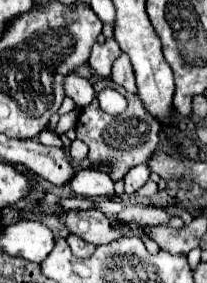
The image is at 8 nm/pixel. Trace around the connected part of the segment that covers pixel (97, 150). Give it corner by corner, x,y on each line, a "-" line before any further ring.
99,79
99,81
95,81
93,87
97,91
107,89
107,87
121,91
121,95
127,99
127,109
121,115
105,115
105,111
99,107
99,101
95,99
93,103
89,103
87,107
81,109
77,125
75,125
75,133
77,133
77,139
81,139
89,147
91,165
103,163
105,159
117,159
117,167
113,167
113,171
109,171
109,177
113,181
123,179
123,175
131,167
145,163
145,155
151,155
157,149
161,123
159,123
159,119
149,115
149,111
143,107
143,101
139,99
139,95
129,95
123,87
117,87
117,83
113,83
111,79

